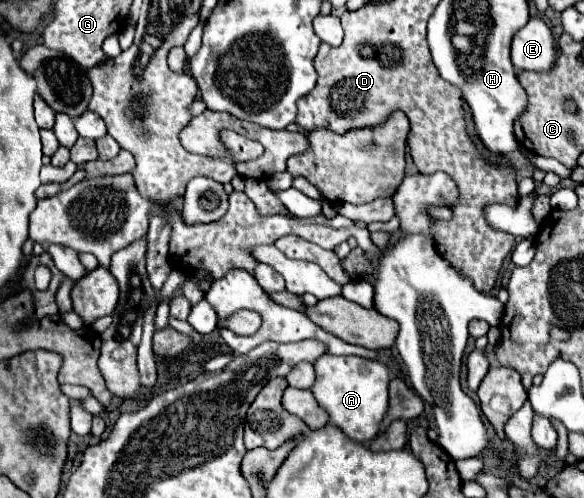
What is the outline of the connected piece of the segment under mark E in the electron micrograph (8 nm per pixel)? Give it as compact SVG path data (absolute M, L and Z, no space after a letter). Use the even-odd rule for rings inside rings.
M530 18L530 22L514 34L510 56L516 70L542 72L552 68L556 62L556 40L542 18Z

